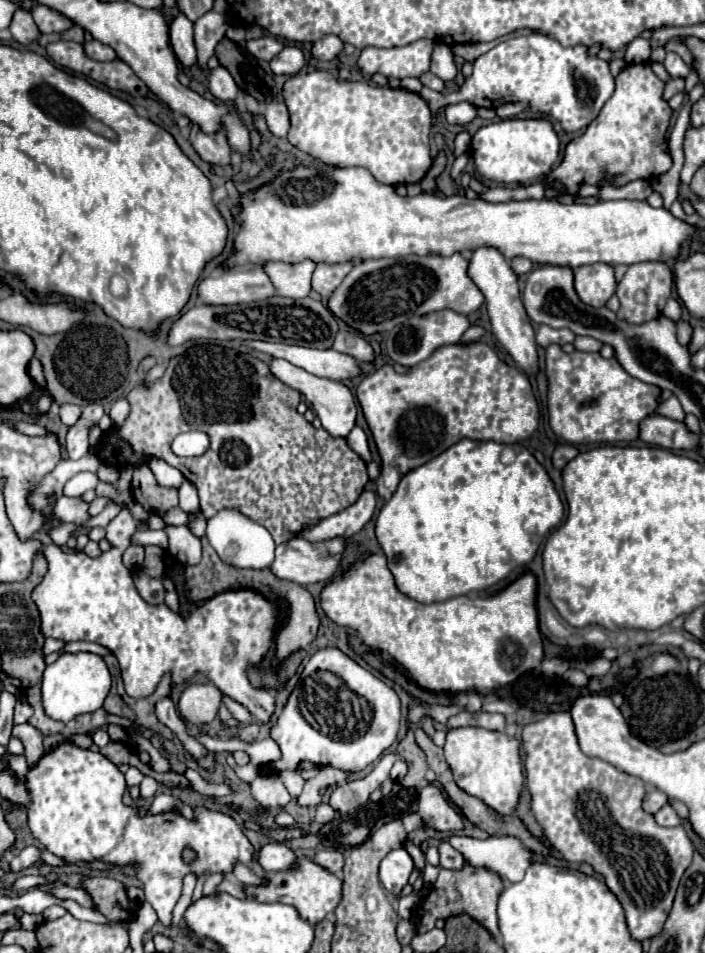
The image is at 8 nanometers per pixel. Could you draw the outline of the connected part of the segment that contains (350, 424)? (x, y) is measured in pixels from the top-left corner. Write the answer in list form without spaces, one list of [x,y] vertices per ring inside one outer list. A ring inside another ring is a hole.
[[[272,359],[270,371],[282,383],[286,383],[288,387],[300,391],[300,395],[306,397],[306,401],[312,405],[312,411],[320,419],[322,429],[326,429],[328,435],[332,435],[332,437],[348,437],[348,433],[356,425],[356,403],[354,403],[354,397],[352,397],[352,393],[350,393],[350,389],[346,385],[342,385],[340,381],[316,377],[316,375],[312,375],[312,373],[300,369],[300,367],[294,367],[292,363],[288,363],[284,359]]]

